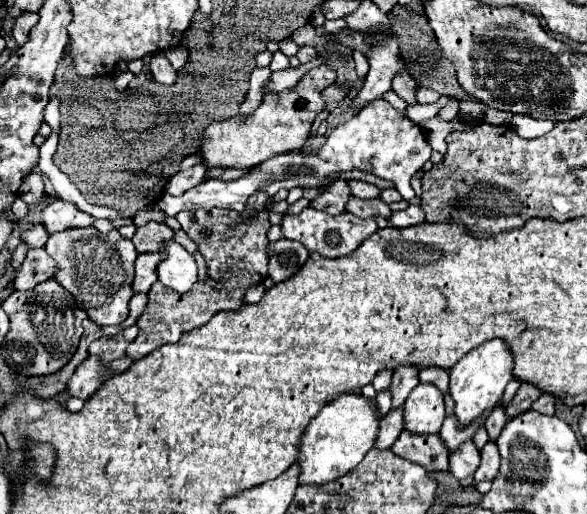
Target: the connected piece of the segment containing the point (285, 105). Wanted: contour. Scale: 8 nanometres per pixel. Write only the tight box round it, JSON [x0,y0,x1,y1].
[197,64,335,168]

